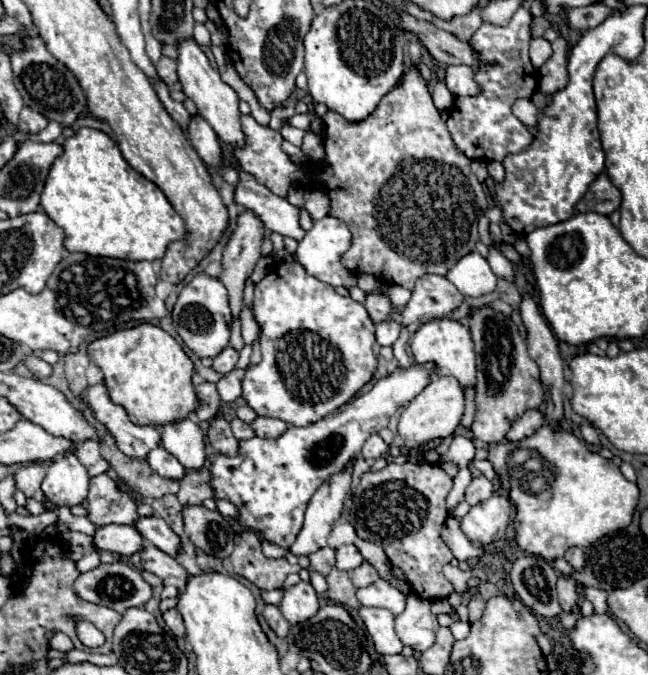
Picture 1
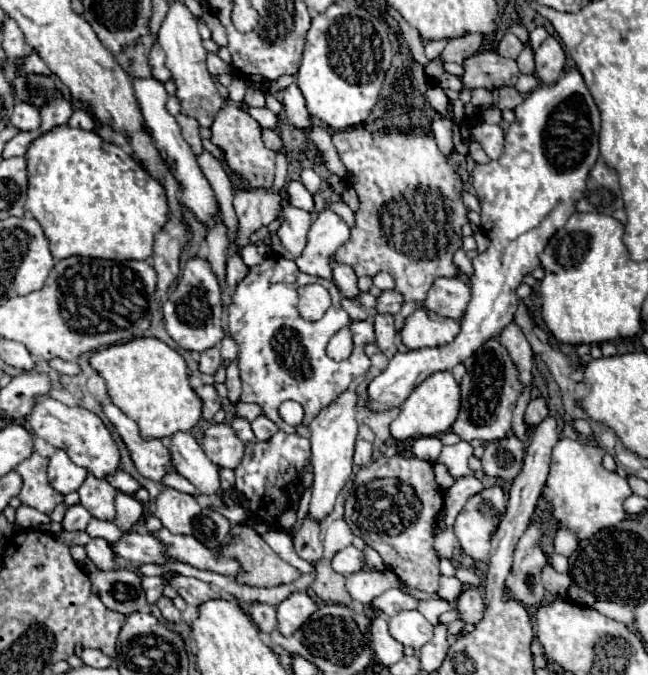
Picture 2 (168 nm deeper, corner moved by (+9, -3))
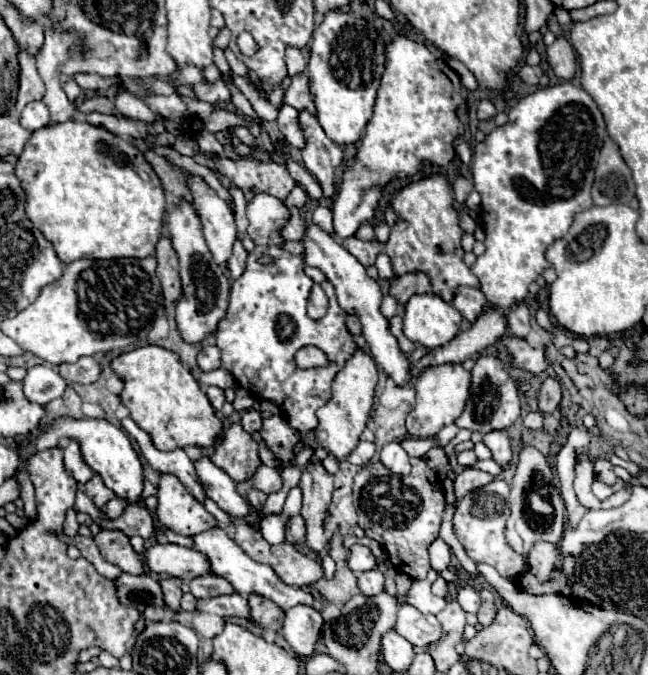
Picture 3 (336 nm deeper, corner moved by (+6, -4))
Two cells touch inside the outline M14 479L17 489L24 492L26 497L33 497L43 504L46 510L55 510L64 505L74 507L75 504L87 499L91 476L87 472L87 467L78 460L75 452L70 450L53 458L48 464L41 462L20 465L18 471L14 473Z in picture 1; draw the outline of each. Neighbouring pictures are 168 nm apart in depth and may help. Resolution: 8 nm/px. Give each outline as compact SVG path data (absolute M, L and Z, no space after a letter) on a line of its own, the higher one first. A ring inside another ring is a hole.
M74 451L65 452L48 462L41 487L56 507L82 503L89 494L91 476Z
M27 463L27 465L20 465L18 471L14 473L14 479L17 489L24 492L26 497L33 497L36 501L43 504L46 510L57 509L54 504L44 494L41 487L42 481L47 474L48 464L41 463Z

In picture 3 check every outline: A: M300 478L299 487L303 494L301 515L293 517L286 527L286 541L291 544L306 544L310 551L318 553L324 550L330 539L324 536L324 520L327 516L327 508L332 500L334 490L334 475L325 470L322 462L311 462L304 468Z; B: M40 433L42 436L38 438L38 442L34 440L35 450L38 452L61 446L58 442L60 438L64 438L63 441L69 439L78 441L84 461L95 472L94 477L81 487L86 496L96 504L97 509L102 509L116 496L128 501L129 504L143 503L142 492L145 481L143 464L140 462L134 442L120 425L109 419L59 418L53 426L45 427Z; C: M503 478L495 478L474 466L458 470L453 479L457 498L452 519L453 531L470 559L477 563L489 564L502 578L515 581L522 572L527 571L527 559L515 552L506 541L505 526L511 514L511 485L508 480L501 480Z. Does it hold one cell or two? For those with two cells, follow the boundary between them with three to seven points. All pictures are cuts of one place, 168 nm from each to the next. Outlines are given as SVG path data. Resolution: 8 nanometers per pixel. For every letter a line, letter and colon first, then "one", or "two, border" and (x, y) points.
A: two, border (301, 514), (306, 528), (305, 542)
B: two, border (95, 473), (105, 484), (116, 495)
C: two, border (495, 479), (466, 493), (457, 501)

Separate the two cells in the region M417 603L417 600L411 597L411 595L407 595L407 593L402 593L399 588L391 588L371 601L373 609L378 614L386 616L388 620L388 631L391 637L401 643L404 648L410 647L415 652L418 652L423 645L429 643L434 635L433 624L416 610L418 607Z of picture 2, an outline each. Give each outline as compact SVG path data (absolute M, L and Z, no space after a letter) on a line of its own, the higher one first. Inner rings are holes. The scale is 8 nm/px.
M391 588L371 601L373 609L387 619L400 611L416 609L417 603L417 600L407 593L402 593L399 588Z
M416 609L400 611L388 620L388 631L403 647L418 652L434 635L434 626Z

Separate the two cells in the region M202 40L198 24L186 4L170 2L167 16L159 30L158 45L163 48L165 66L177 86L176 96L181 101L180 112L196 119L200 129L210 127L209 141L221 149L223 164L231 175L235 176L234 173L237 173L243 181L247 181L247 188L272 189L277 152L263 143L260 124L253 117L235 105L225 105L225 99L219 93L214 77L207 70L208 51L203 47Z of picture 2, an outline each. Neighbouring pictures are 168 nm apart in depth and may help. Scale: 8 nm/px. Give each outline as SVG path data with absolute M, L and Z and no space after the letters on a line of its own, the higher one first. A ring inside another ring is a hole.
M170 2L167 16L159 30L158 45L163 48L166 56L165 66L177 86L176 96L181 101L180 112L196 119L200 129L211 128L217 112L225 106L225 99L219 93L214 77L207 70L208 51L203 47L202 40L198 24L186 4Z
M225 105L217 112L215 121L211 124L209 141L219 147L222 161L231 175L237 173L243 181L247 181L247 188L272 189L276 172L276 151L267 148L260 135L260 124L245 111L235 105Z

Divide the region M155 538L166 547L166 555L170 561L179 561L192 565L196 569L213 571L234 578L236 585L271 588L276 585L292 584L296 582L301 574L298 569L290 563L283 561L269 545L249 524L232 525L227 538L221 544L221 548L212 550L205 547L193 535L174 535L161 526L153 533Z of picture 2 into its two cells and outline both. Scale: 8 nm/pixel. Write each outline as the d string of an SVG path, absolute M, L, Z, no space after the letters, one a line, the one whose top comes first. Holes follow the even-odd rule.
M249 524L232 525L227 538L217 550L220 556L226 559L234 559L240 565L240 572L234 576L236 585L271 588L276 585L292 584L296 582L301 574L298 569L292 567L290 563L283 561L269 545Z
M163 526L153 535L166 547L166 555L170 556L170 561L187 563L196 569L213 571L232 578L240 572L238 561L220 556L216 550L203 546L193 535L174 535Z

